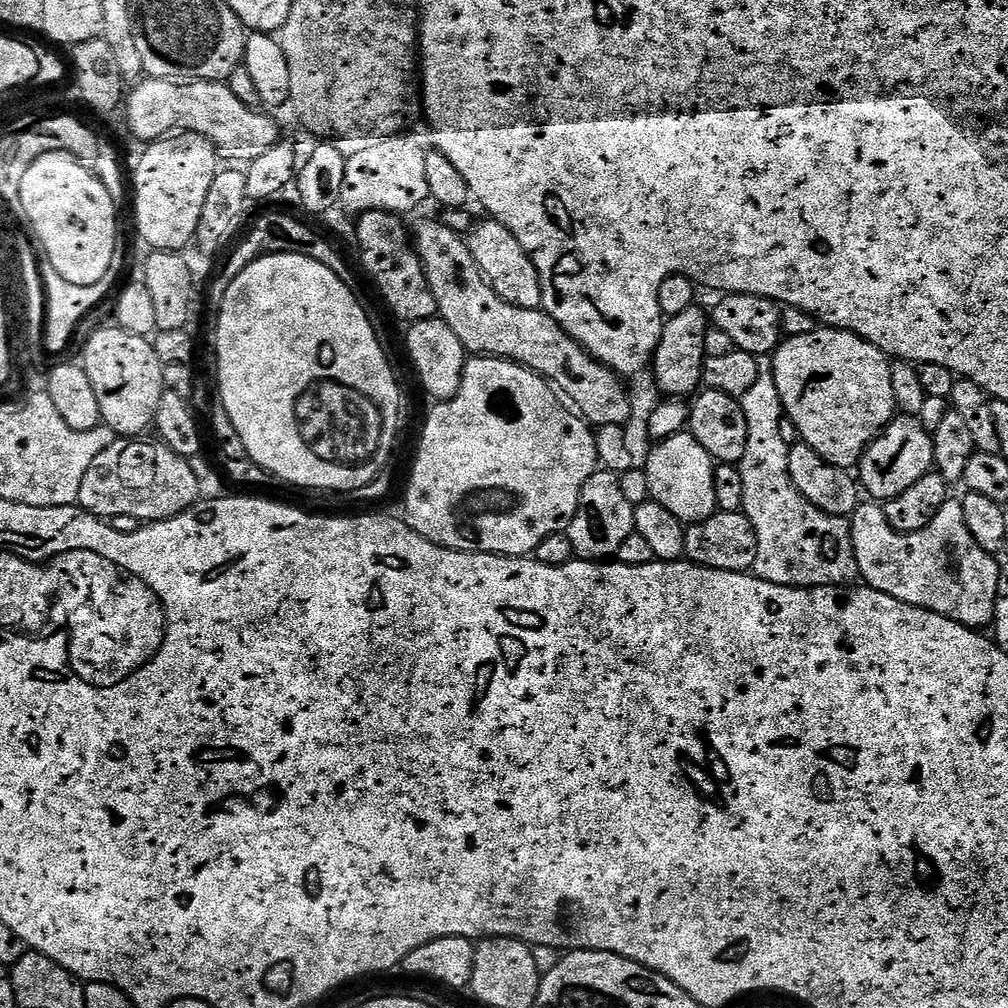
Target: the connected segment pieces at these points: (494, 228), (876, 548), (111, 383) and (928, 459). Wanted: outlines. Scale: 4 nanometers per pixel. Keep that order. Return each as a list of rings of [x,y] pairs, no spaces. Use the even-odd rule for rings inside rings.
[[[484,218],[484,221],[467,237],[466,243],[476,265],[482,270],[489,284],[503,300],[519,308],[540,308],[542,305],[542,286],[538,270],[529,258],[528,251],[498,221]]]
[[[950,498],[934,514],[928,527],[921,532],[896,532],[887,521],[883,507],[876,502],[862,502],[850,517],[852,545],[856,555],[856,570],[859,579],[867,587],[878,590],[890,598],[898,598],[898,602],[909,604],[922,610],[930,610],[934,614],[942,614],[954,622],[973,630],[984,630],[996,618],[996,595],[1000,589],[1002,565],[993,553],[982,550],[978,542],[974,542],[974,534],[966,526],[966,514],[962,514],[960,500]]]
[[[119,326],[100,328],[84,344],[84,360],[82,367],[86,370],[86,378],[90,378],[90,386],[94,386],[94,394],[98,398],[100,419],[120,438],[140,438],[147,428],[153,427],[158,402],[166,391],[162,366],[158,362],[158,354],[151,339],[135,336]]]
[[[901,415],[872,441],[858,465],[858,480],[873,501],[887,502],[906,494],[918,478],[933,471],[932,437],[915,416]],[[860,472],[860,476],[859,476]],[[868,491],[868,492],[867,492]]]

